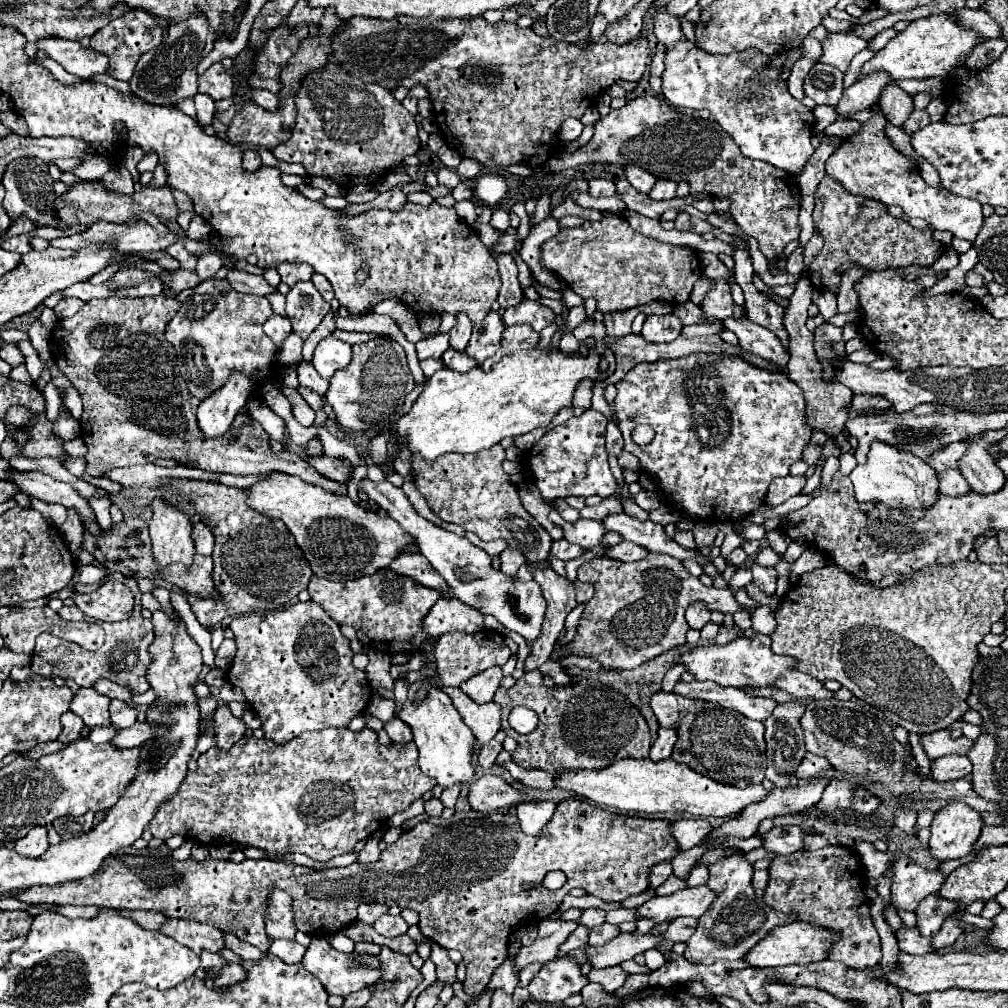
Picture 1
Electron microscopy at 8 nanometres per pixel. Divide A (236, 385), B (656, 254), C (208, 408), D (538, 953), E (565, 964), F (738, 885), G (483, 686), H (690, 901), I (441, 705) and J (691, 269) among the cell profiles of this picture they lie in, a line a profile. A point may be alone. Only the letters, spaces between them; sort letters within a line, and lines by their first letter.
A C
B J
D
E
F
G
H
I

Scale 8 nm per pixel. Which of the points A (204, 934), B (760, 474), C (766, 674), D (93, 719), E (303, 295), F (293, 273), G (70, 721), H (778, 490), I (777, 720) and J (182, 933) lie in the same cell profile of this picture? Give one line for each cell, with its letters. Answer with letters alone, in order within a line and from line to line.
A J
B
C
D
E
F
G
H
I

